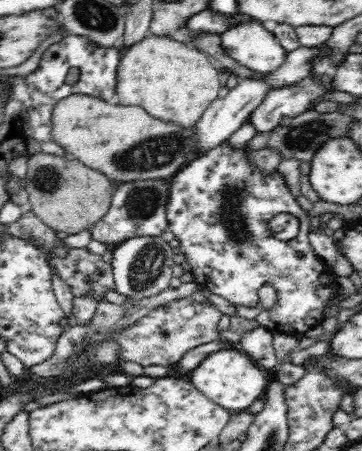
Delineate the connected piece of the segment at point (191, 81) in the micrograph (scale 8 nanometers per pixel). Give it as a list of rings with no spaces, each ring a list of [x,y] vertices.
[[[148,35],[124,52],[117,67],[115,93],[118,103],[124,107],[141,107],[154,119],[190,129],[195,127],[210,103],[224,93],[218,77],[221,70],[196,46],[170,40],[166,36]]]

